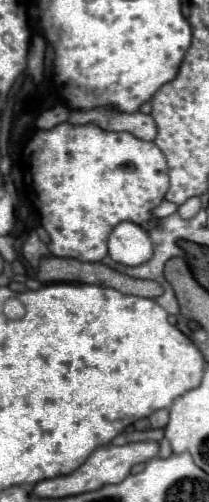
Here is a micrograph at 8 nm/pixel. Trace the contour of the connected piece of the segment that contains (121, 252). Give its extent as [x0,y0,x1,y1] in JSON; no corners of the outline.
[108,222,152,266]

